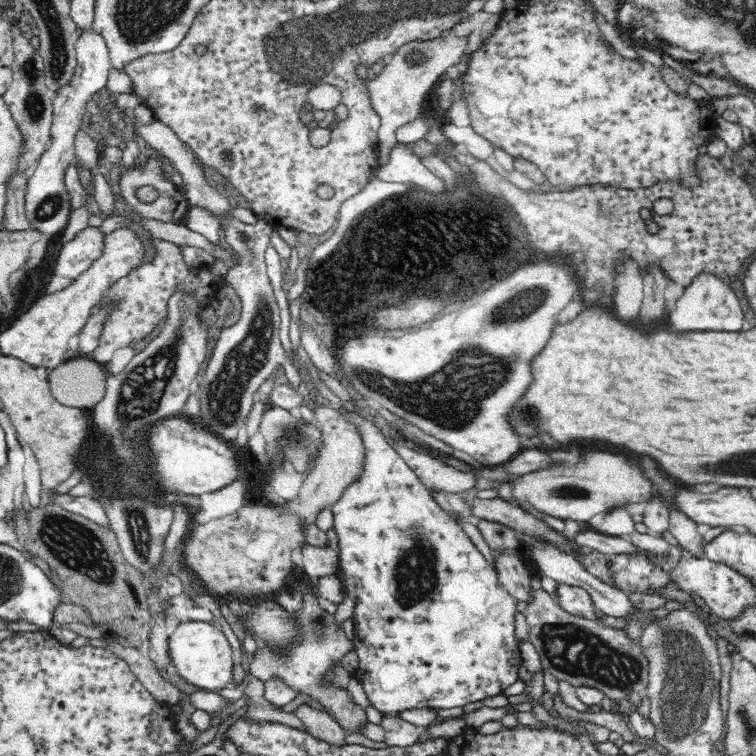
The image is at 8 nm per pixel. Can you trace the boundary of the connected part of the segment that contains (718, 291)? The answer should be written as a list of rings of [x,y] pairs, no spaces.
[[[699,276],[677,301],[676,310],[668,315],[669,327],[676,334],[692,332],[738,332],[741,330],[743,313],[738,298],[725,282],[710,276]]]

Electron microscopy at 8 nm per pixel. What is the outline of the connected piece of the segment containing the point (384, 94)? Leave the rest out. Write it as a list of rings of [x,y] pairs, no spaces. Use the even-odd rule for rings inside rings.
[[[436,38],[430,42],[412,42],[402,46],[389,59],[382,72],[374,80],[366,84],[368,102],[374,114],[380,119],[381,125],[378,132],[379,155],[389,154],[397,143],[396,132],[422,118],[422,106],[426,96],[430,94],[432,86],[444,76],[449,66],[460,62],[466,51],[469,50],[465,40],[459,38]]]

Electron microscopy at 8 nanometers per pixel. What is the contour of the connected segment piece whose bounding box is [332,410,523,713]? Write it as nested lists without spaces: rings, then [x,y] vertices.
[[[350,410],[348,419],[358,423],[364,433],[364,441],[368,447],[366,472],[358,484],[348,488],[344,498],[334,504],[332,511],[336,513],[334,528],[338,534],[340,545],[340,565],[344,569],[343,576],[339,576],[346,594],[357,600],[354,620],[357,634],[352,639],[353,651],[358,655],[358,668],[353,676],[359,679],[371,705],[382,713],[400,713],[420,708],[450,710],[450,708],[465,708],[472,704],[480,705],[485,698],[504,694],[506,688],[517,681],[517,670],[523,664],[519,646],[514,641],[514,626],[517,619],[516,600],[506,592],[501,585],[497,573],[487,563],[480,551],[476,549],[470,537],[462,531],[462,527],[439,507],[422,483],[415,478],[412,469],[403,458],[387,443],[386,434],[377,423],[364,421],[359,415]]]

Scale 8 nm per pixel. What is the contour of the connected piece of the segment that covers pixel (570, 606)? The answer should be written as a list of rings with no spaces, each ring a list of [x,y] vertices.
[[[561,583],[558,585],[557,602],[563,610],[577,618],[600,623],[601,612],[586,589]]]

